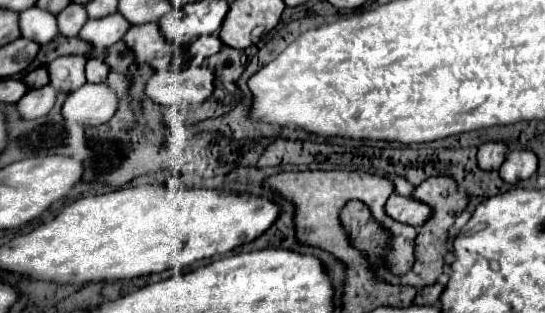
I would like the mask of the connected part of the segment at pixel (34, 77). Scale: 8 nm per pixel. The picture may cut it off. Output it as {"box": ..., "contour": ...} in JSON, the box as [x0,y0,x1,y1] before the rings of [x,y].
{"box":[24,66,50,88],"contour":[[[40,66],[40,68],[32,70],[32,72],[26,76],[24,82],[28,84],[28,88],[36,88],[36,86],[48,84],[50,80],[48,80],[48,70],[46,70],[46,66]]]}

